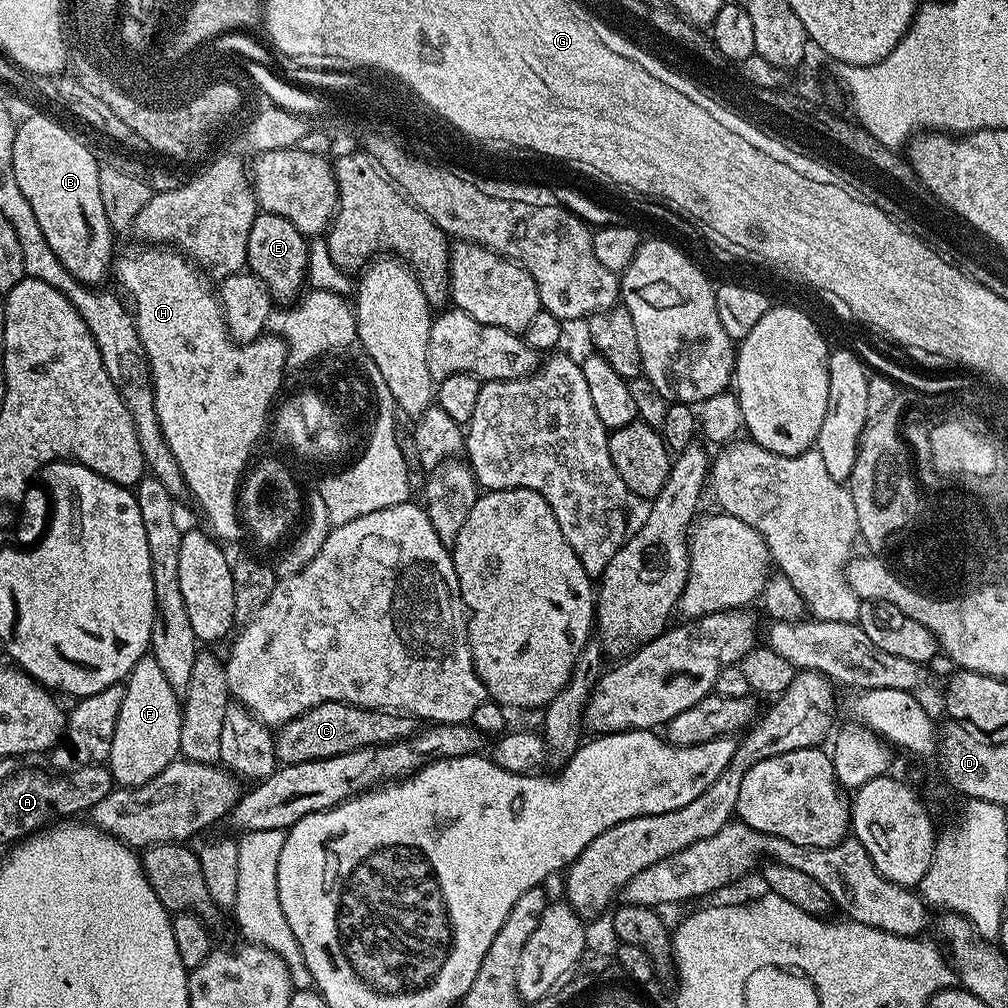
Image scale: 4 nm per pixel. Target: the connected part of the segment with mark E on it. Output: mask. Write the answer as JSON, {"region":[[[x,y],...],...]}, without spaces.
{"region":[[[261,211],[250,226],[250,240],[246,242],[248,255],[247,271],[257,276],[272,293],[276,302],[292,302],[301,295],[304,284],[304,271],[308,268],[309,241],[286,218],[278,214]]]}

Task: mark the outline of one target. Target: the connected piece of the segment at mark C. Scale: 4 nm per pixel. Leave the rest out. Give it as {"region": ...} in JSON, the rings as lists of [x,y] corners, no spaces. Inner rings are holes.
{"region":[[[327,700],[325,704],[314,706],[309,712],[304,712],[298,718],[279,725],[275,729],[276,758],[281,765],[321,760],[366,746],[406,740],[416,735],[417,731],[418,721],[415,716],[406,716],[403,712],[385,712],[382,708],[359,708],[356,704],[339,704],[333,700]]]}

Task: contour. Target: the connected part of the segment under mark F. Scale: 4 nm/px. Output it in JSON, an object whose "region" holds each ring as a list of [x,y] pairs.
{"region":[[[146,654],[132,668],[124,684],[122,710],[118,710],[118,726],[114,726],[114,738],[110,742],[110,754],[106,767],[112,773],[112,779],[119,787],[137,788],[153,780],[166,766],[180,756],[180,739],[182,738],[182,700],[175,690],[166,682],[166,674],[162,674],[162,666],[150,654]]]}

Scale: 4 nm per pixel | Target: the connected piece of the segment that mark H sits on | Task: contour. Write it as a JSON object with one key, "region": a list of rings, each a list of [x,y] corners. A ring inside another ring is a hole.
{"region":[[[172,246],[136,247],[140,248],[119,249],[114,280],[116,276],[119,291],[130,301],[138,338],[148,359],[160,429],[174,462],[178,462],[178,470],[182,470],[187,495],[196,499],[201,514],[208,519],[207,531],[220,542],[239,541],[242,521],[238,515],[238,489],[242,473],[249,467],[248,455],[263,434],[264,423],[269,423],[272,399],[284,380],[284,368],[289,367],[288,348],[280,337],[271,334],[262,334],[245,344],[233,340],[213,281],[193,261]]]}

